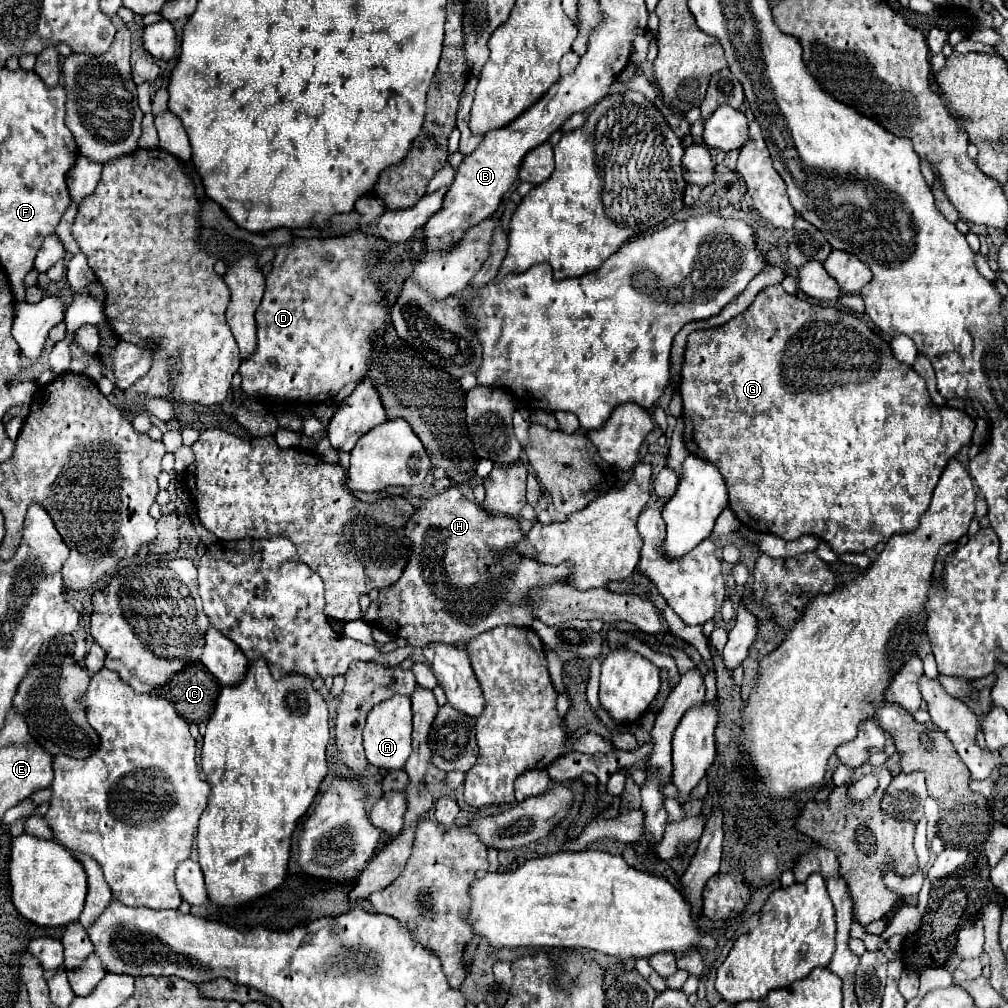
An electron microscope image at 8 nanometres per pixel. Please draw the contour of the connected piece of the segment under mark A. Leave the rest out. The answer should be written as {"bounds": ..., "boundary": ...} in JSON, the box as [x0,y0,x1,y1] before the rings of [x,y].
{"bounds":[363,696,411,770],"boundary":[[[393,696],[379,702],[367,716],[363,730],[363,746],[369,764],[385,770],[401,770],[411,754],[411,700],[407,696]]]}

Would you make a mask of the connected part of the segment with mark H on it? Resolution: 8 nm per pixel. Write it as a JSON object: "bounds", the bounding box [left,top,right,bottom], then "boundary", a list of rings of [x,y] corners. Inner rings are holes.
{"bounds":[365,488,569,648],"boundary":[[[447,488],[439,494],[435,494],[433,498],[427,498],[425,502],[421,500],[419,502],[419,510],[417,514],[409,520],[409,524],[405,526],[407,530],[407,536],[411,538],[413,542],[413,554],[409,558],[409,564],[403,572],[403,576],[399,578],[397,584],[385,588],[379,592],[379,598],[377,602],[373,602],[365,614],[365,620],[373,626],[373,628],[381,628],[385,632],[389,632],[391,636],[401,636],[405,638],[411,646],[417,646],[417,648],[423,648],[431,642],[443,642],[443,644],[455,644],[455,642],[463,642],[467,644],[471,638],[475,638],[477,634],[483,634],[485,630],[491,630],[495,626],[529,626],[533,622],[533,616],[531,616],[531,606],[527,604],[527,590],[533,588],[533,586],[549,586],[553,582],[565,582],[567,574],[569,574],[569,566],[563,564],[563,566],[543,566],[539,564],[537,560],[533,558],[523,558],[519,556],[517,552],[507,552],[507,548],[511,544],[517,544],[519,540],[523,540],[523,534],[521,534],[521,528],[519,528],[519,522],[517,520],[511,520],[507,516],[493,516],[493,514],[487,514],[483,508],[479,508],[475,502],[467,500],[459,488]]]}

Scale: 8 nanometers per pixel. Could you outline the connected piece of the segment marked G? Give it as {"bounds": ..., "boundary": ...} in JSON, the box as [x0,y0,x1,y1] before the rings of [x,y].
{"bounds":[679,284,975,554],"boundary":[[[781,284],[765,288],[761,294],[757,294],[755,302],[743,314],[731,318],[723,326],[701,330],[695,332],[695,336],[689,336],[679,388],[683,398],[685,446],[691,454],[695,450],[699,458],[707,458],[717,466],[719,472],[723,472],[729,490],[729,508],[735,512],[739,522],[747,530],[771,532],[783,540],[797,540],[803,534],[813,534],[831,544],[833,552],[837,554],[865,552],[869,548],[875,548],[875,544],[887,542],[891,534],[915,530],[921,514],[929,508],[939,474],[943,472],[949,458],[953,458],[961,446],[971,442],[975,428],[973,420],[965,412],[935,406],[929,398],[925,380],[913,368],[907,368],[907,364],[899,364],[891,356],[887,342],[871,332],[863,320],[835,308],[811,306],[809,300],[787,294]]]}

